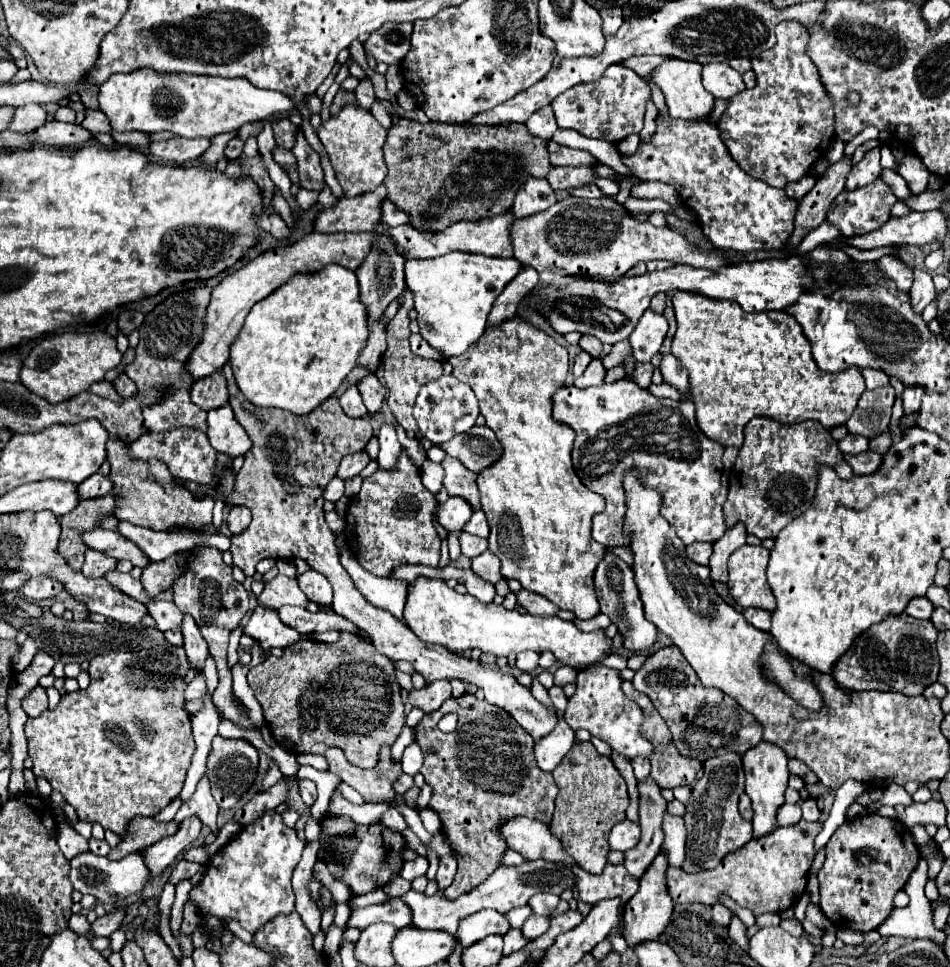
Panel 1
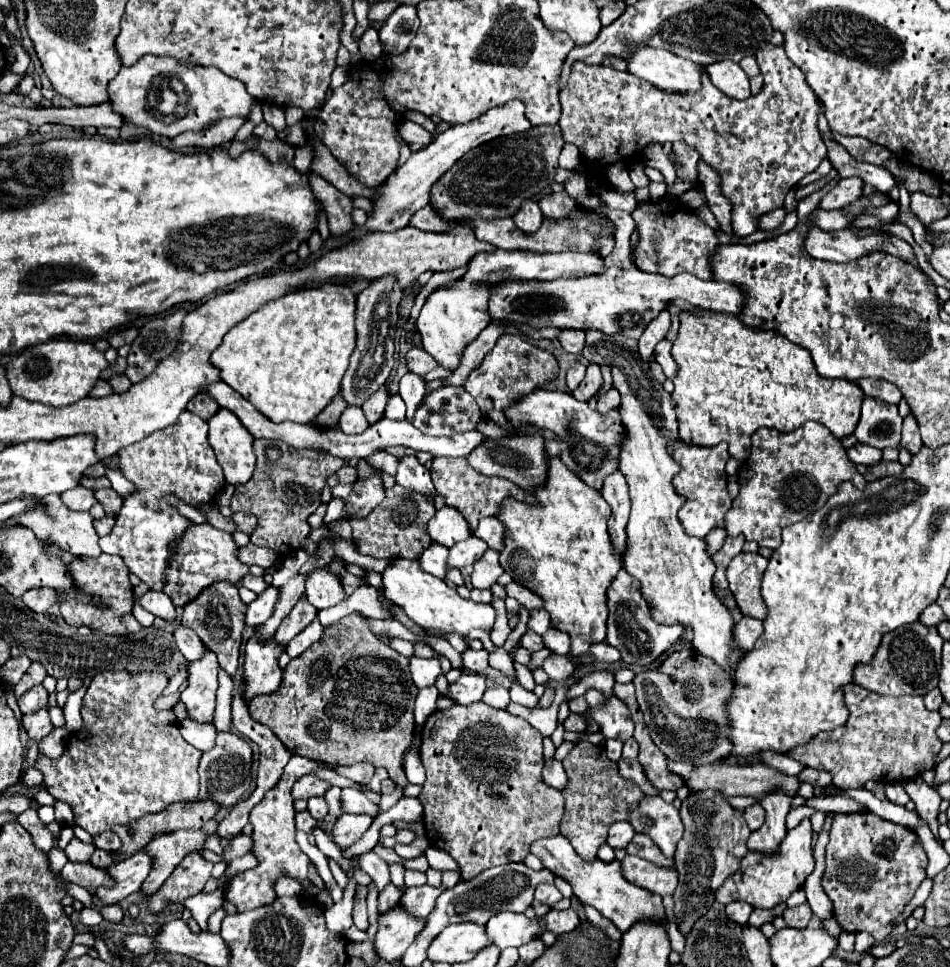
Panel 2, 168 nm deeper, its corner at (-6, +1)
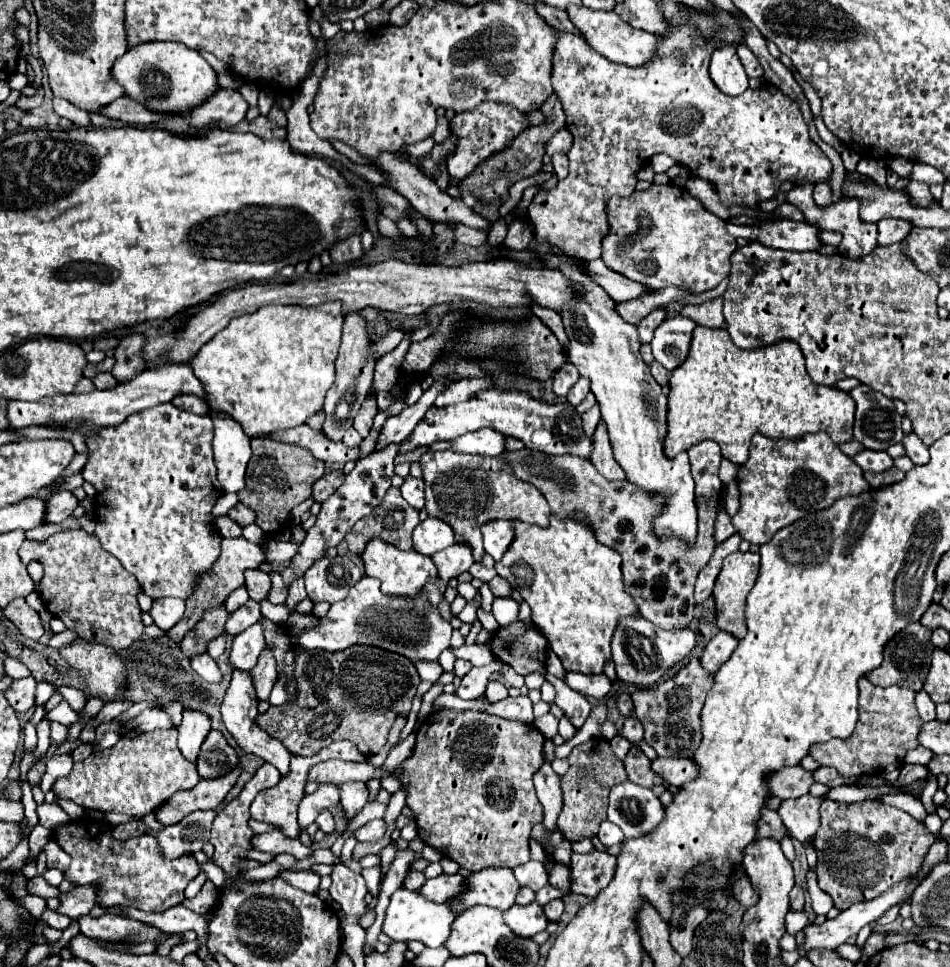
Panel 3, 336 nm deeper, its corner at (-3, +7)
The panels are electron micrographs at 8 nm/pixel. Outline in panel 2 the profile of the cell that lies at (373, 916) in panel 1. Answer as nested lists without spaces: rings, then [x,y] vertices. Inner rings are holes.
[[[418,886],[418,888],[406,888],[400,904],[404,910],[410,910],[410,914],[418,914],[418,918],[426,918],[436,904],[436,898],[446,890],[446,886]]]

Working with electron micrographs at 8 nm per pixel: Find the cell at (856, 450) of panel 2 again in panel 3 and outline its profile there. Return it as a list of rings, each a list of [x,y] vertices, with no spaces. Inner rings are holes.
[[[863,448],[853,456],[855,464],[859,464],[865,472],[885,472],[893,466],[893,458],[887,452],[871,452]]]

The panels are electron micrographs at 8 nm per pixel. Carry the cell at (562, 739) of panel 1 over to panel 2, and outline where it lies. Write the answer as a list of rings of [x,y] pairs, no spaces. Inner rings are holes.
[[[546,760],[546,766],[542,770],[542,780],[550,786],[550,788],[556,788],[556,790],[564,790],[566,788],[566,772],[562,770],[562,762],[558,760]]]

